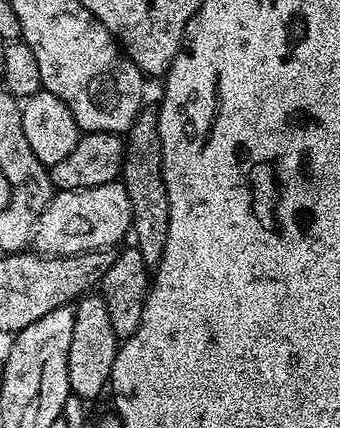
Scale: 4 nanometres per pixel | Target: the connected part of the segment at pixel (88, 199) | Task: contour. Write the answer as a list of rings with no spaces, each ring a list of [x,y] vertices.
[[[117,180],[110,184],[102,184],[98,188],[82,188],[81,190],[56,190],[50,204],[42,212],[36,225],[34,246],[41,255],[73,255],[82,254],[88,250],[102,250],[115,247],[129,237],[132,229],[132,209],[128,193],[123,181]]]

